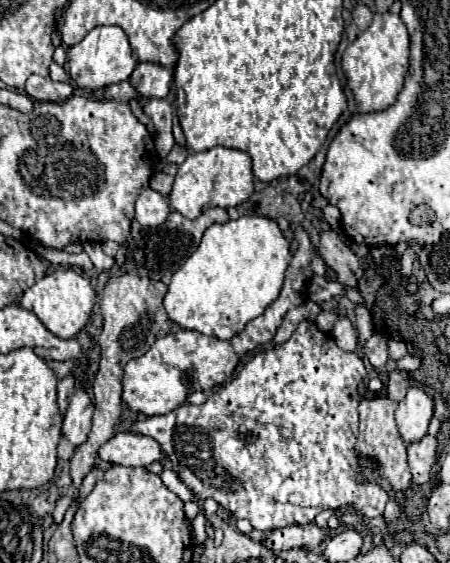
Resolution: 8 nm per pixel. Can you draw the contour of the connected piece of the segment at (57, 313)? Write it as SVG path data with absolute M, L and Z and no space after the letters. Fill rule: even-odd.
M73 268L67 270L55 270L45 274L41 280L37 280L31 288L25 290L21 298L21 306L25 310L31 310L37 314L37 318L43 322L43 326L55 334L57 338L75 338L75 334L87 324L91 310L95 304L95 290L91 288L89 280L75 272Z

